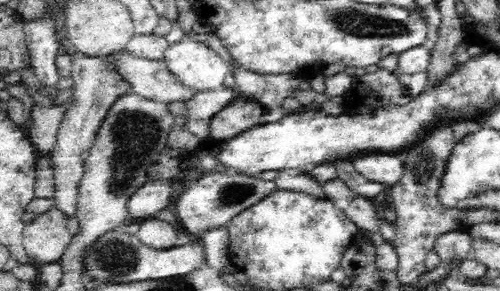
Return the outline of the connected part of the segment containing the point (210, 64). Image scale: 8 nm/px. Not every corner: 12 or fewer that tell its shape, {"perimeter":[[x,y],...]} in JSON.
{"perimeter":[[187,37],[164,60],[197,92],[217,89],[231,71],[215,50]]}

